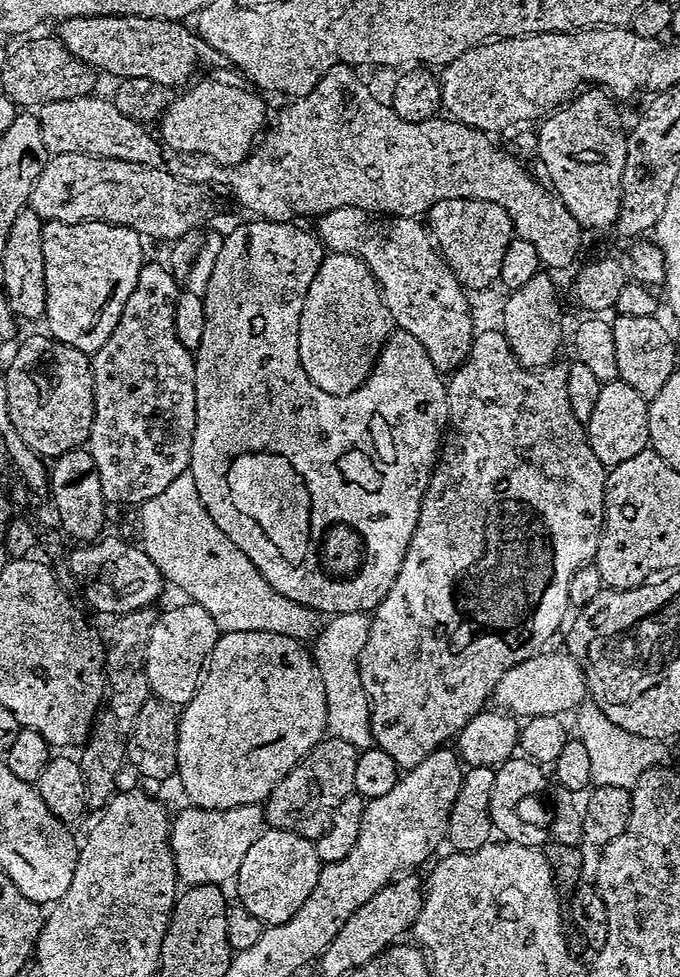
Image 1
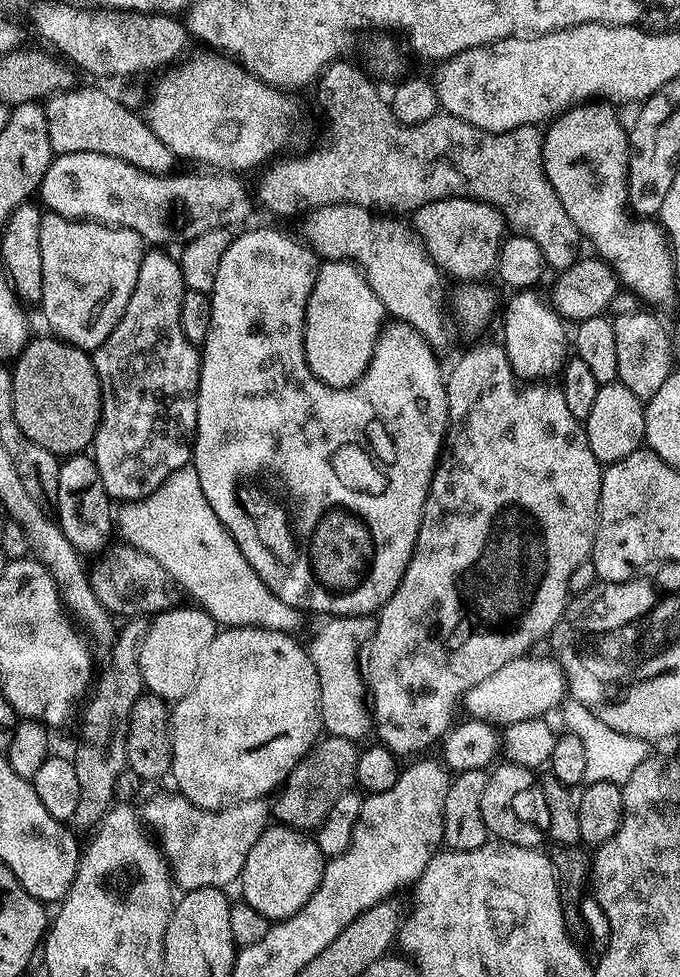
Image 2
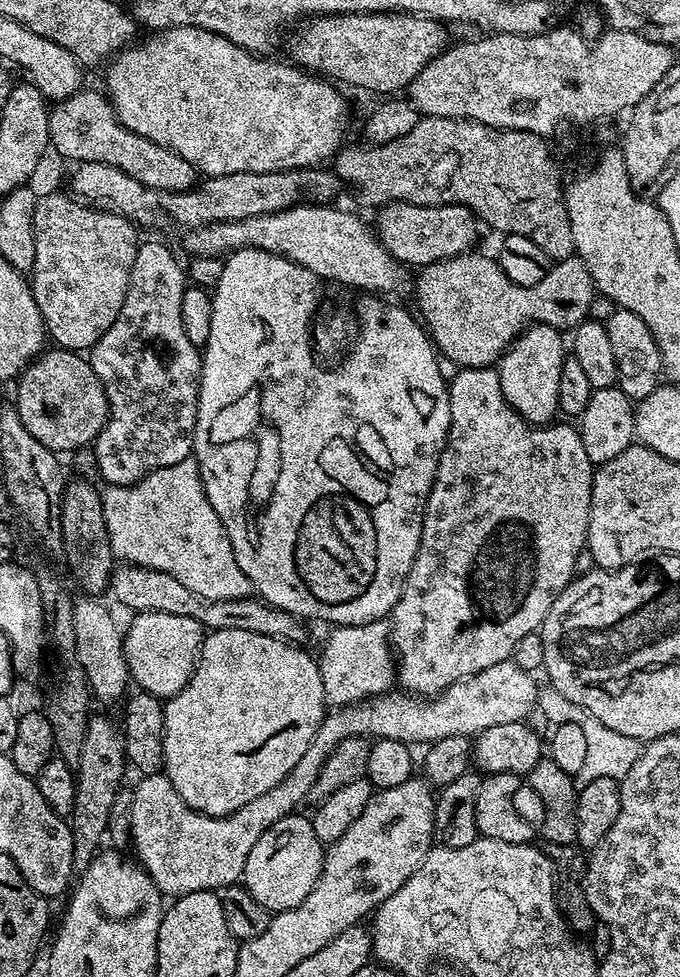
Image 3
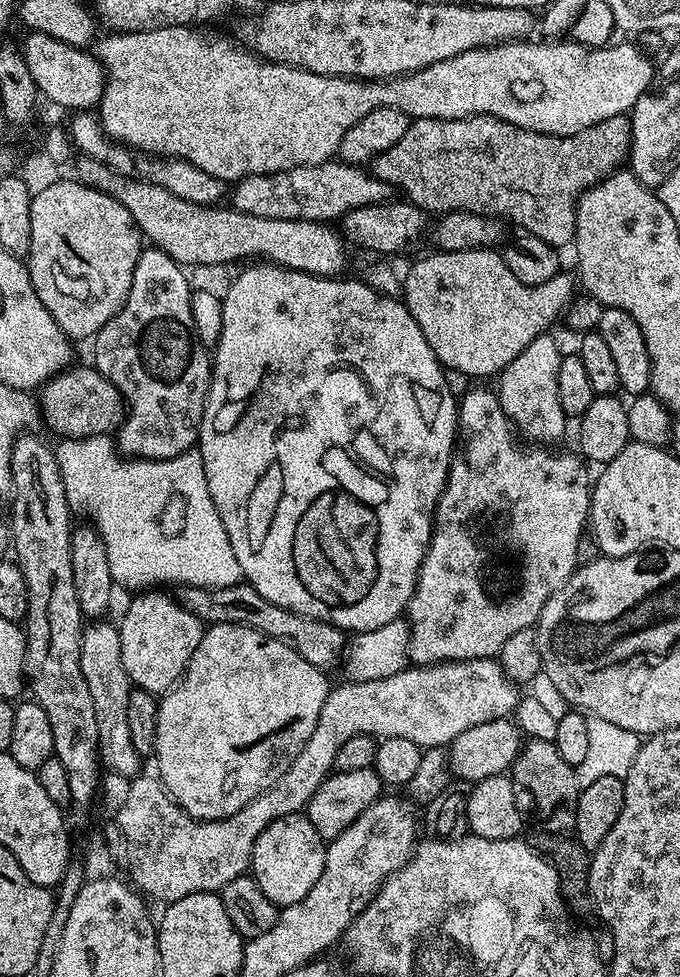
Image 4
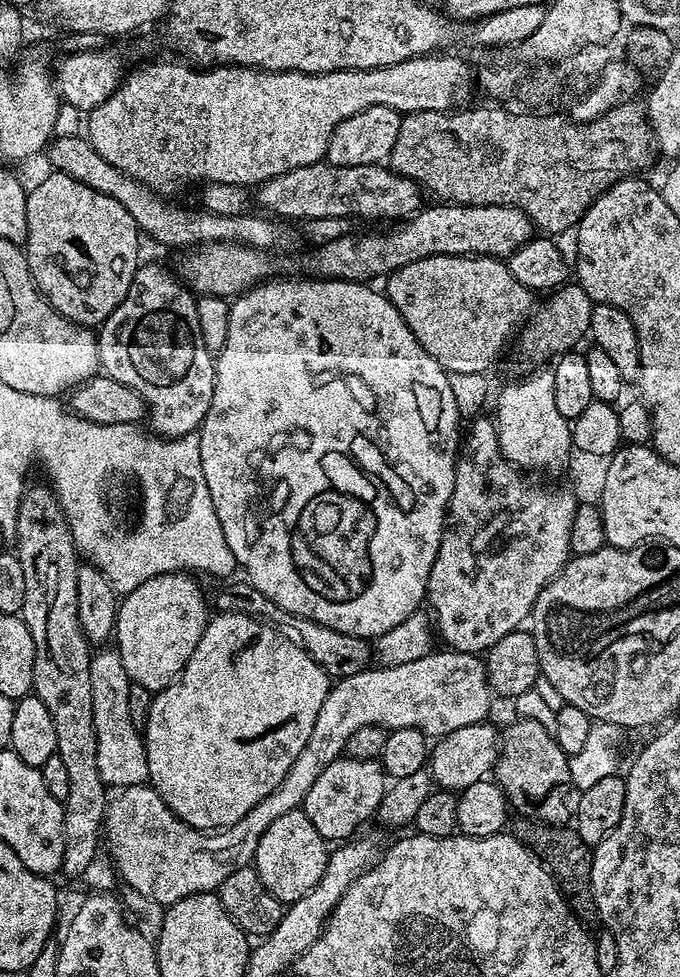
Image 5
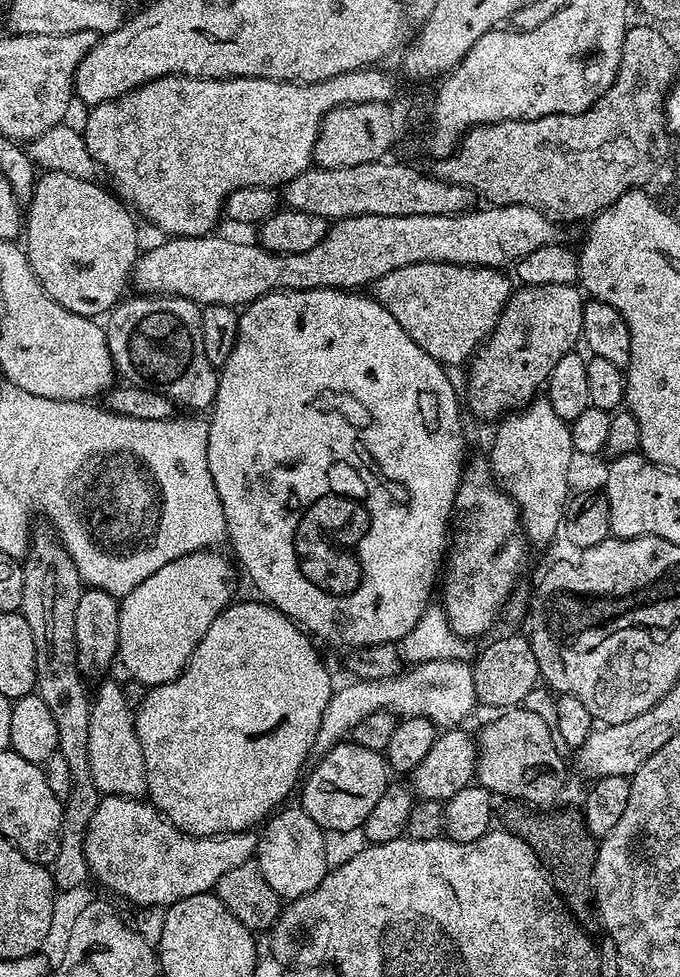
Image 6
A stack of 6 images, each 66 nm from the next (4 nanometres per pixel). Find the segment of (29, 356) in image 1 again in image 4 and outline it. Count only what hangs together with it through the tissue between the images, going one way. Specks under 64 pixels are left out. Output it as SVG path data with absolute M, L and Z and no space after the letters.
M69 366L65 368L64 371L53 376L47 384L39 389L39 415L42 417L42 420L45 420L45 422L48 423L49 430L57 432L57 437L60 438L77 440L78 438L86 438L87 436L106 436L115 433L126 419L124 395L122 395L101 372L97 372L95 367L76 367L77 366Z

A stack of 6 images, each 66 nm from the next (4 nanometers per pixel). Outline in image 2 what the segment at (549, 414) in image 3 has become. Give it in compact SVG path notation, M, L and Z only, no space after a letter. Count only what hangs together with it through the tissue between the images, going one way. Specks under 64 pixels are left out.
M520 290L515 293L516 296L509 304L508 309L504 312L504 340L502 339L502 347L504 353L508 355L508 361L512 367L512 372L521 381L524 382L544 382L547 376L555 377L560 369L564 367L564 361L570 355L570 332L565 321L560 319L554 308L535 296L537 293L532 290Z

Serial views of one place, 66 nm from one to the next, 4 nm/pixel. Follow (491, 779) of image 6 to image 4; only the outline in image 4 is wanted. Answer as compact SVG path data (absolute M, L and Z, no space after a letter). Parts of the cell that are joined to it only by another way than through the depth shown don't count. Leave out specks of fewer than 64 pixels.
M529 739L513 764L512 776L519 787L526 788L534 796L535 809L545 821L543 831L563 835L575 829L577 799L580 797L575 767L558 754L553 742Z

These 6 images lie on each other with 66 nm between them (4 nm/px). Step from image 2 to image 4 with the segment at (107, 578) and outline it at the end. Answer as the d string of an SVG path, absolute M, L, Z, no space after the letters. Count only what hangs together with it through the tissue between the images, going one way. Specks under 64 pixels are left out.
M247 582L221 588L199 588L186 584L177 587L174 596L180 601L182 607L193 612L205 625L241 624L250 626L270 638L286 642L298 654L302 654L302 658L306 658L310 666L320 669L325 674L331 673L331 668L341 667L350 643L343 628L334 626L330 622L306 618L282 606L274 606L274 602L266 602L266 598L262 598L262 594L258 594L258 590L254 590Z

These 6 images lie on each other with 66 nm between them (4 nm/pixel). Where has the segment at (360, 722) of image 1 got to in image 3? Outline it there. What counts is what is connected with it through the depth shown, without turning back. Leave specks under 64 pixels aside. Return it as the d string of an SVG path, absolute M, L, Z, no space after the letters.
M387 619L375 620L374 622L366 622L365 624L341 624L333 627L332 632L328 636L328 641L324 644L324 649L321 650L320 656L318 652L318 663L320 666L320 673L322 674L322 690L324 691L325 705L332 708L341 708L344 704L357 704L359 700L367 700L369 696L380 696L383 692L389 691L397 683L398 680L398 661L394 655L392 646L392 629Z

